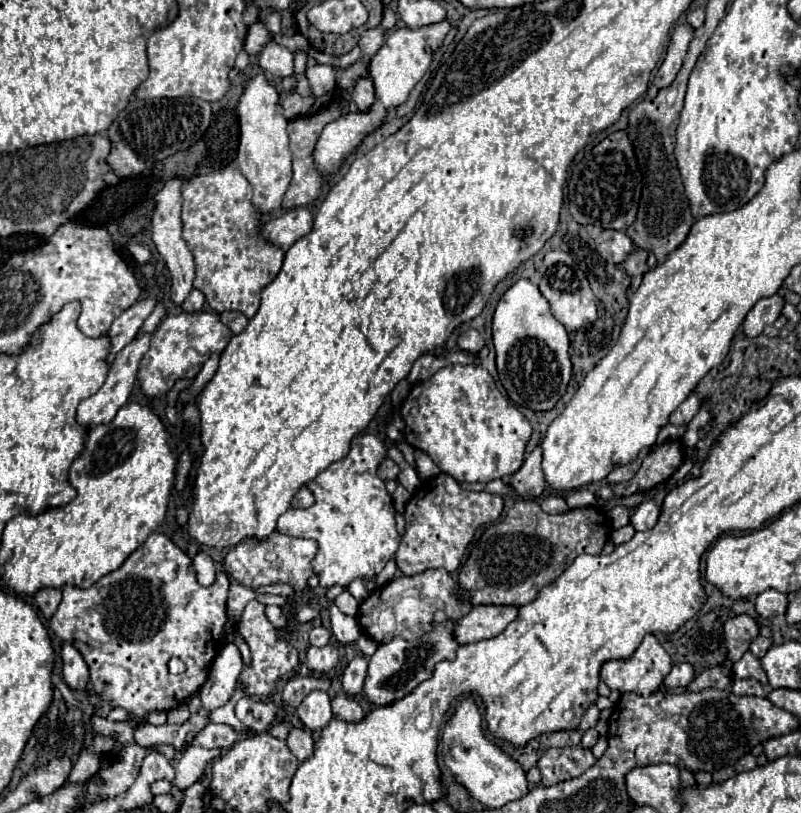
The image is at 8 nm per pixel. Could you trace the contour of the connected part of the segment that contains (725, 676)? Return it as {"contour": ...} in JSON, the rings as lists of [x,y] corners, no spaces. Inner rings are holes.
{"contour":[[[714,666],[708,668],[704,674],[698,674],[694,678],[694,682],[690,682],[688,690],[690,692],[698,692],[704,688],[716,688],[716,690],[726,690],[732,684],[732,668],[728,666]]]}

